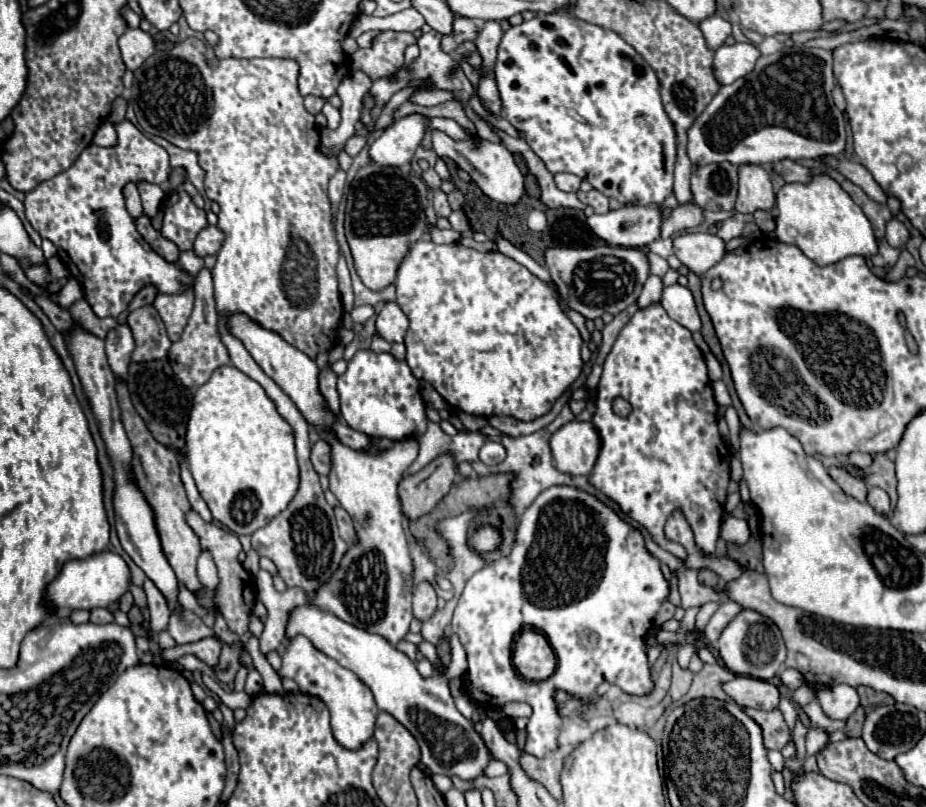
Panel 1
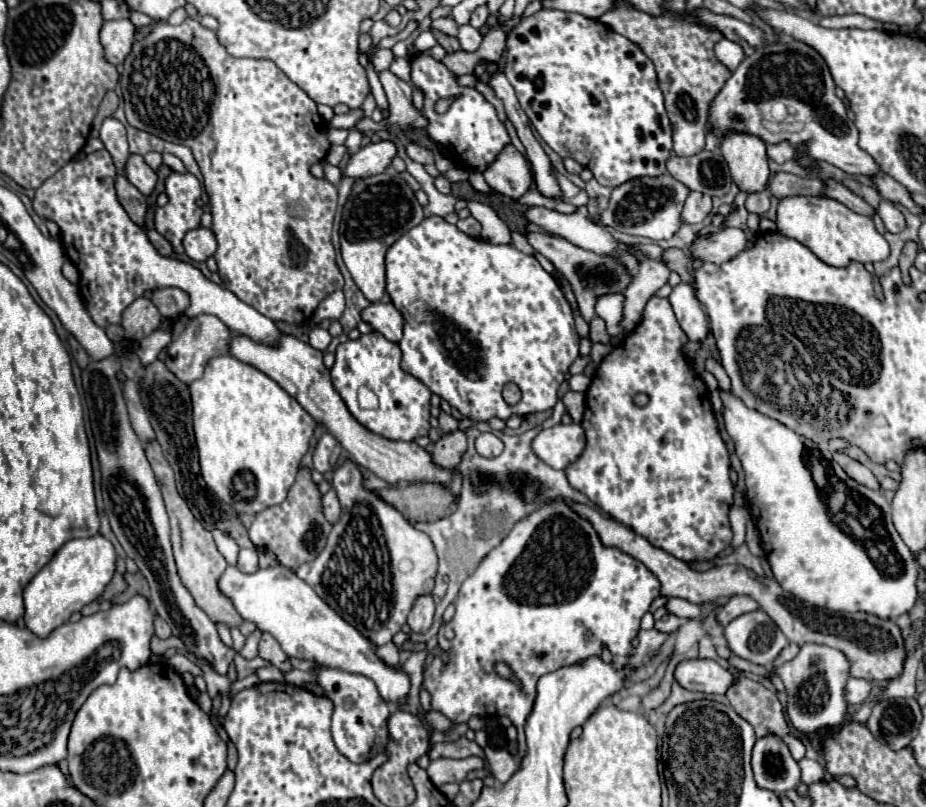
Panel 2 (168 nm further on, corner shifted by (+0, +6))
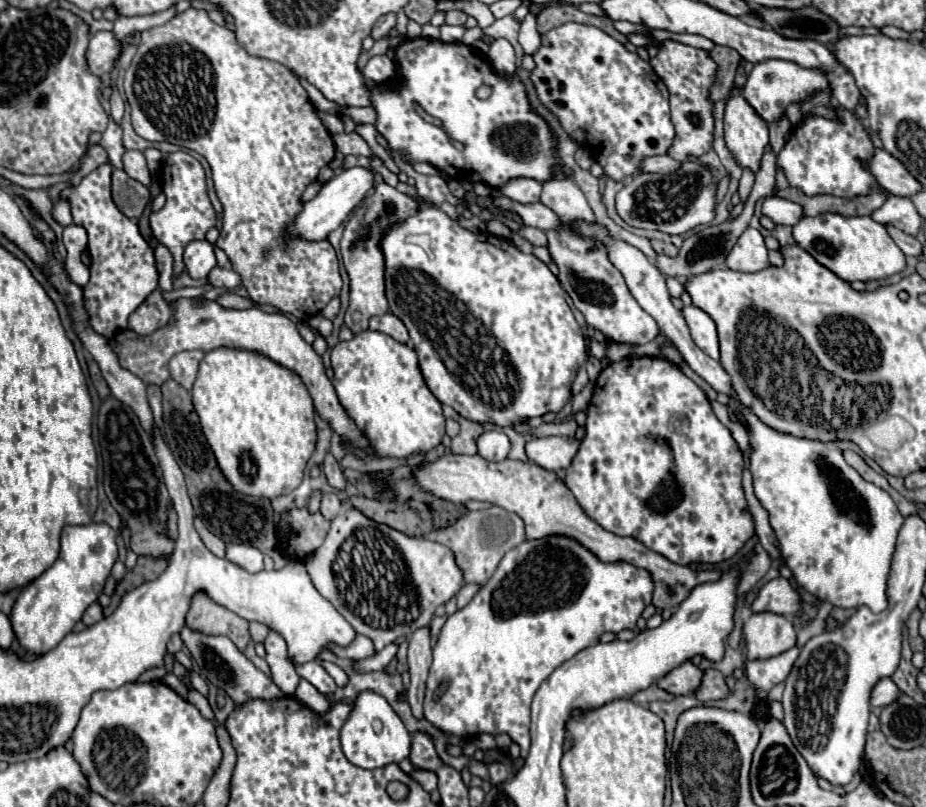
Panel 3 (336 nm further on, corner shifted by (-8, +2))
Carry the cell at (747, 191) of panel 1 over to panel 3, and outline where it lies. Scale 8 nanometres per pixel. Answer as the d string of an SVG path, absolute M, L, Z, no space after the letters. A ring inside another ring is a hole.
M733 87L725 99L725 141L741 167L759 169L765 145L769 143L767 123L745 101L743 89Z

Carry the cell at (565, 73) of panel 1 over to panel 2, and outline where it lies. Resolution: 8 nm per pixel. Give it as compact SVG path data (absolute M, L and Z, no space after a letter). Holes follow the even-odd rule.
M549 9L525 17L507 37L507 61L503 73L513 85L521 109L527 113L539 137L559 157L571 157L591 169L601 185L615 189L629 179L659 177L667 173L665 163L673 151L671 123L655 67L635 43L601 21Z

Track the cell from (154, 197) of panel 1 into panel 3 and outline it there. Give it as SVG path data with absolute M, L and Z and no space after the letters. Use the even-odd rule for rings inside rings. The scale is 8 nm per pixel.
M125 151L125 155L123 155L123 167L125 167L125 173L131 179L135 179L135 181L139 181L143 185L151 183L147 161L145 161L145 155L141 151Z

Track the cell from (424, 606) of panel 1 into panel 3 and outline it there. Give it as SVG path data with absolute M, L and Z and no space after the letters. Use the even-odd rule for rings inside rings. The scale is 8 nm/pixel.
M423 627L415 631L409 637L409 675L411 675L411 685L409 685L409 695L407 701L411 705L411 713L415 719L423 719L423 697L425 697L425 679L431 667L431 641L429 641L429 629Z

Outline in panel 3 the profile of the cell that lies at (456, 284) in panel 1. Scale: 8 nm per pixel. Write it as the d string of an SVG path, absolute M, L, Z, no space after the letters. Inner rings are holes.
M421 207L417 211L417 215L411 215L409 219L395 223L389 231L385 231L385 235L381 237L381 253L385 259L385 295L389 301L389 309L393 315L397 315L405 323L405 327L409 331L409 339L413 343L411 347L415 349L415 353L419 357L421 373L423 373L431 393L443 405L451 405L461 417L477 421L477 423L493 421L491 417L495 413L501 413L501 421L495 423L501 427L513 425L511 421L541 417L549 411L559 413L565 407L565 403L571 399L573 379L575 379L579 367L585 363L585 341L583 341L581 327L579 327L571 307L565 301L565 293L563 293L557 277L551 273L551 269L543 261L539 261L535 255L521 253L509 239L501 239L491 233L471 233L471 231L459 227L455 219L447 217L441 209L435 209L435 207ZM423 235L425 235L425 239L423 239L425 245L421 247L419 241Z

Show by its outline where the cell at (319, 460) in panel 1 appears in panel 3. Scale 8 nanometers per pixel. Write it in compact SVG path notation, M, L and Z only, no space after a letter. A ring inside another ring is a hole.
M331 453L325 455L323 473L325 473L325 477L327 477L327 483L329 483L333 489L337 489L337 491L347 491L347 481L345 481L345 477L343 477L343 473L341 473L341 467L339 467L337 459L335 459Z

